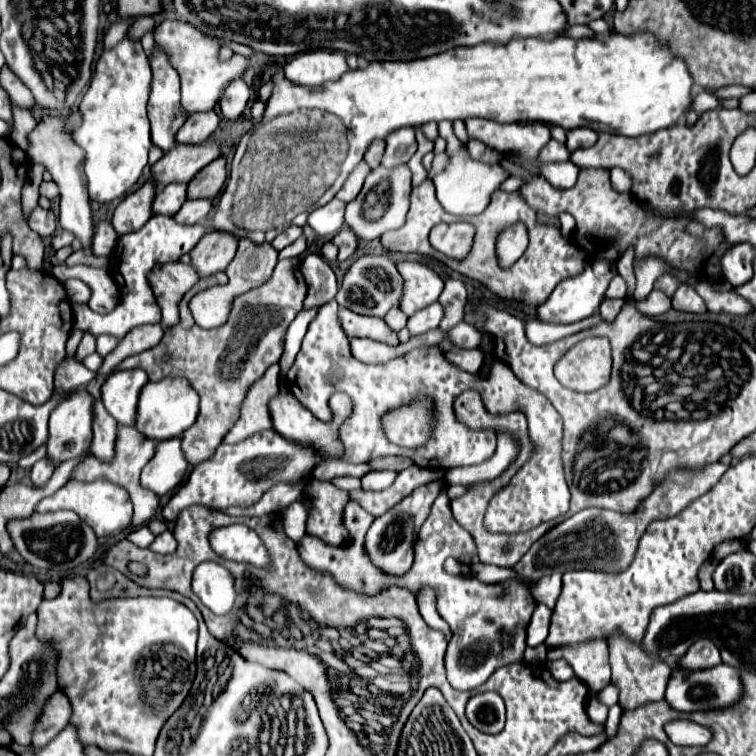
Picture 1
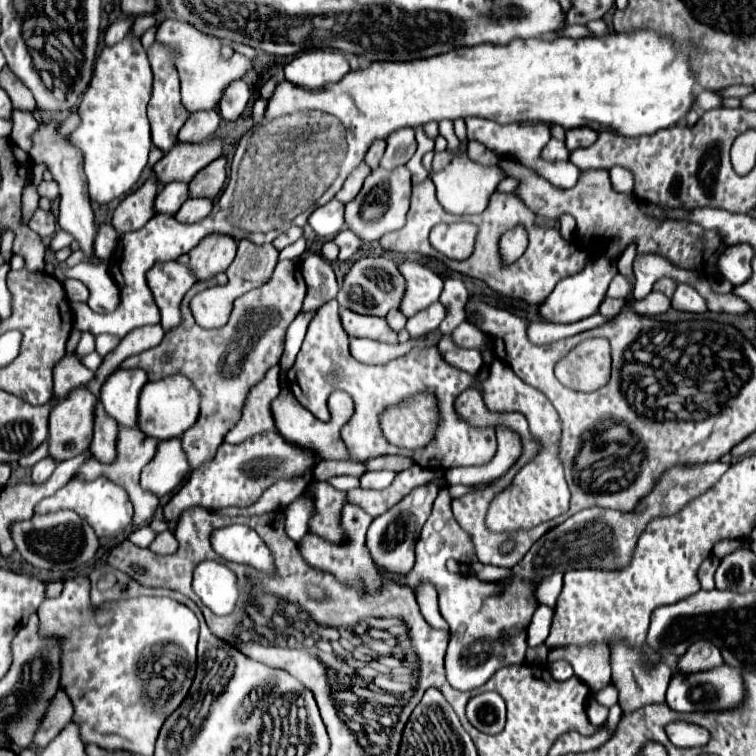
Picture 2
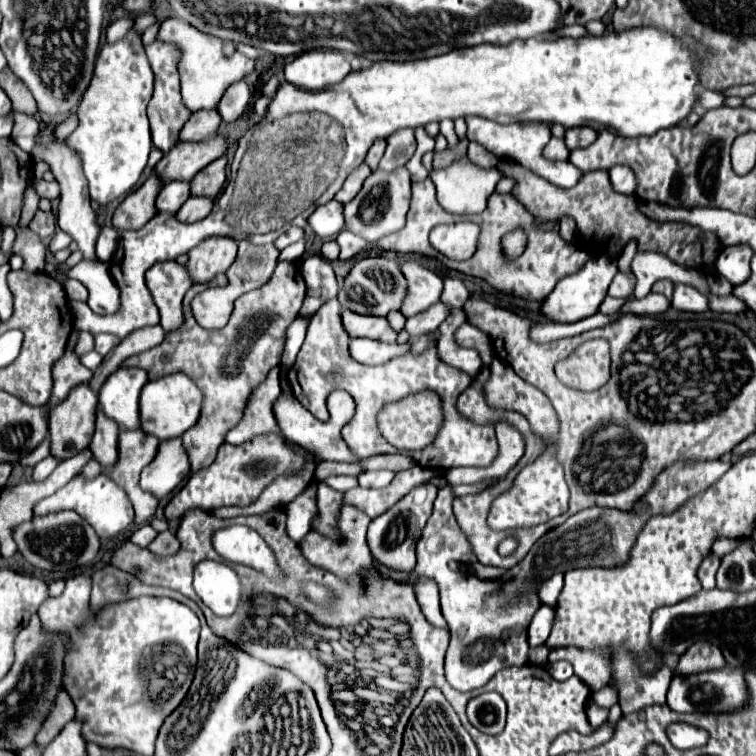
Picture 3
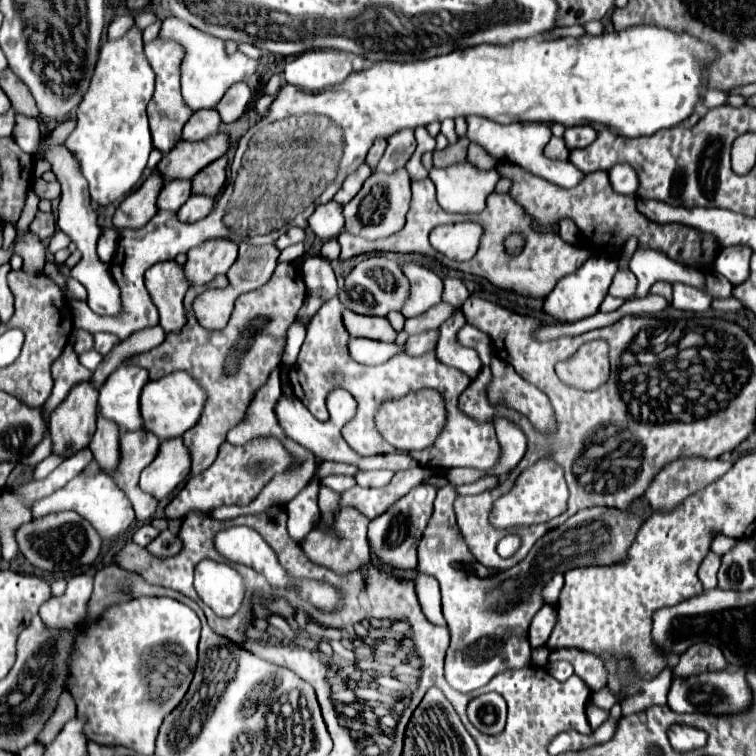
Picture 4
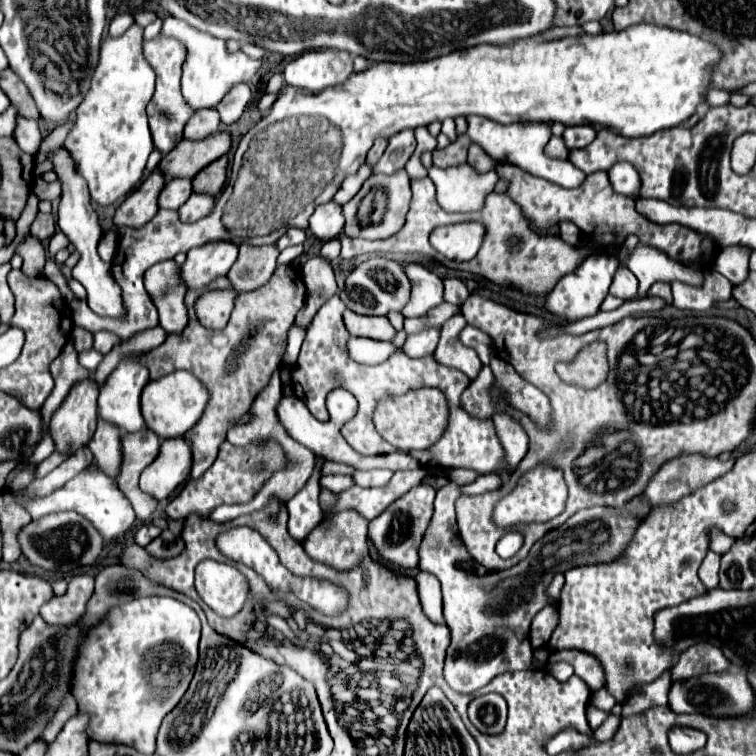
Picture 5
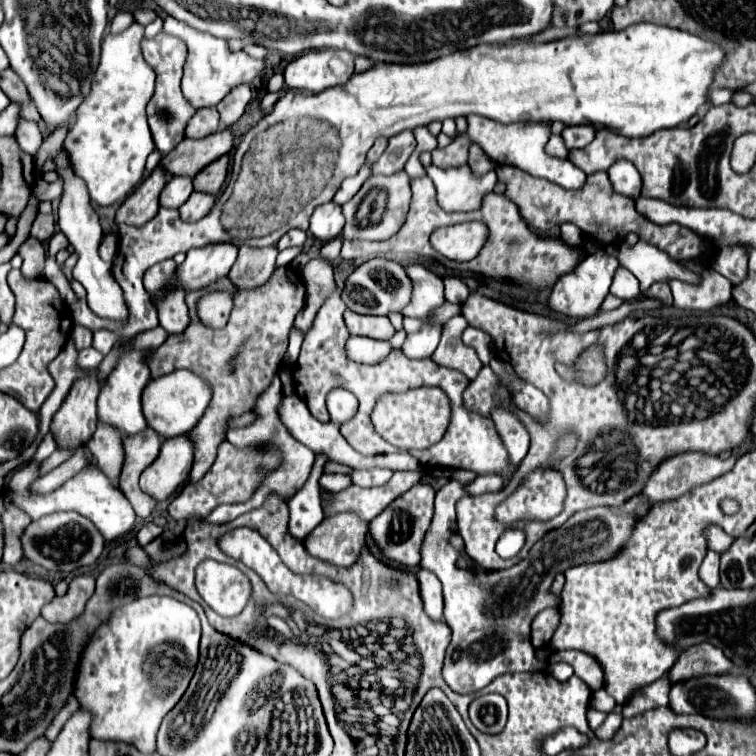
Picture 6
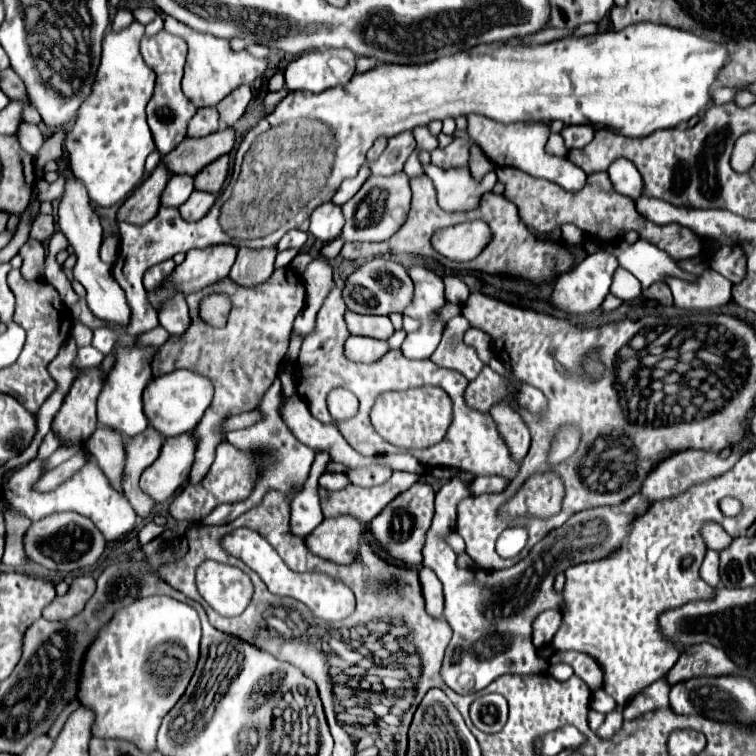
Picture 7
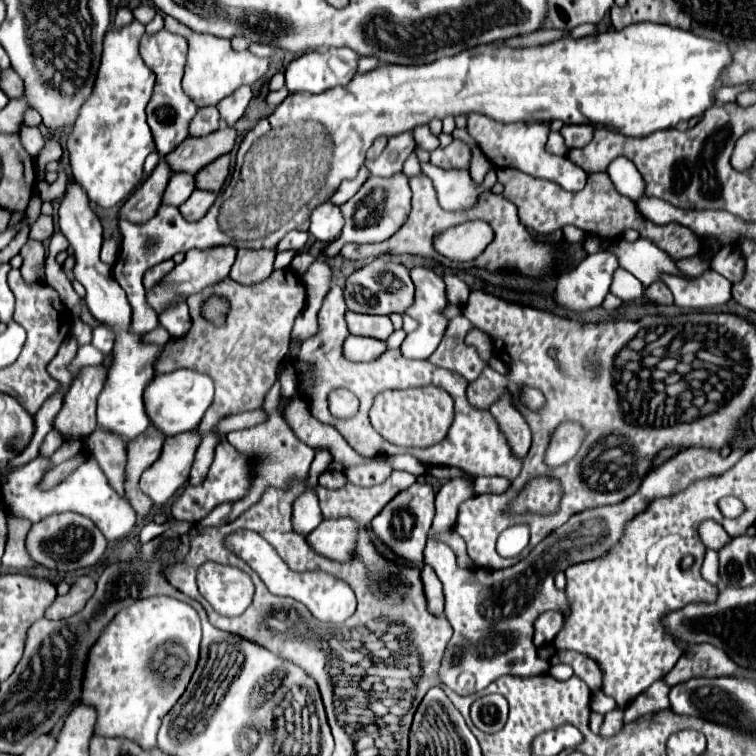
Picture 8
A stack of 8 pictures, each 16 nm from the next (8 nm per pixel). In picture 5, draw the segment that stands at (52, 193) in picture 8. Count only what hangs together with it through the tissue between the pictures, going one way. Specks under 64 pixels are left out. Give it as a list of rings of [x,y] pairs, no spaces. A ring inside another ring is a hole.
[[[42,178],[34,184],[34,194],[40,198],[40,200],[54,200],[54,198],[60,198],[60,184],[58,180],[56,182],[44,182]]]

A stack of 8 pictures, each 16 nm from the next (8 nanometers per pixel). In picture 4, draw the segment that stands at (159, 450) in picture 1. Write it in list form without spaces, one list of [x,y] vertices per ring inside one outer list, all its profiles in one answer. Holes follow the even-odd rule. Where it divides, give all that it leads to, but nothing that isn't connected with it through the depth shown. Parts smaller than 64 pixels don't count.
[[[170,438],[160,442],[160,452],[142,470],[140,488],[154,498],[162,500],[172,494],[190,476],[190,454],[182,438]]]

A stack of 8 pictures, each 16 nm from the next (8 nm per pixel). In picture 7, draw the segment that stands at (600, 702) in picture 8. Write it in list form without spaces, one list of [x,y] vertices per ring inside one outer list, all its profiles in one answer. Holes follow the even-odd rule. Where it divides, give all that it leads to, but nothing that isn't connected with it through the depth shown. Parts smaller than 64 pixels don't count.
[[[600,688],[600,690],[596,690],[596,692],[592,694],[592,702],[590,702],[590,706],[592,706],[594,710],[598,710],[598,712],[608,714],[610,710],[616,708],[616,702],[614,702],[612,696],[608,696],[608,694]]]

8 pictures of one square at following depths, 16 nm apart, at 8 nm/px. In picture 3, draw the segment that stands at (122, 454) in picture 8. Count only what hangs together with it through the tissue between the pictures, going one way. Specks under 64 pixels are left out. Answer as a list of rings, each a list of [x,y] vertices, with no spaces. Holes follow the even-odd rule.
[[[100,406],[96,408],[96,430],[90,442],[90,452],[104,466],[112,466],[118,456],[118,424],[104,416]]]

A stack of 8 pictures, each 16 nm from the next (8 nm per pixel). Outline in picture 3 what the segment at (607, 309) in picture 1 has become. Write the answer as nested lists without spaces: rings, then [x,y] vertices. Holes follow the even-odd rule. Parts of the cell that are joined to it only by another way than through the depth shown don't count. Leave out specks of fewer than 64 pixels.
[[[606,296],[606,298],[604,298],[604,302],[600,304],[600,312],[602,312],[602,314],[606,314],[606,316],[610,316],[610,314],[616,314],[616,312],[620,312],[620,308],[622,308],[622,306],[624,306],[624,300]]]

